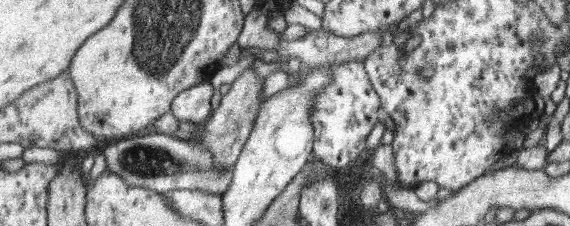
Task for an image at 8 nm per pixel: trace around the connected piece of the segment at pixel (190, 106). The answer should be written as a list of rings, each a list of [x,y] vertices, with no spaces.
[[[205,81],[179,93],[172,104],[172,111],[181,122],[197,123],[209,120],[214,112],[211,107],[213,95],[213,85]]]

